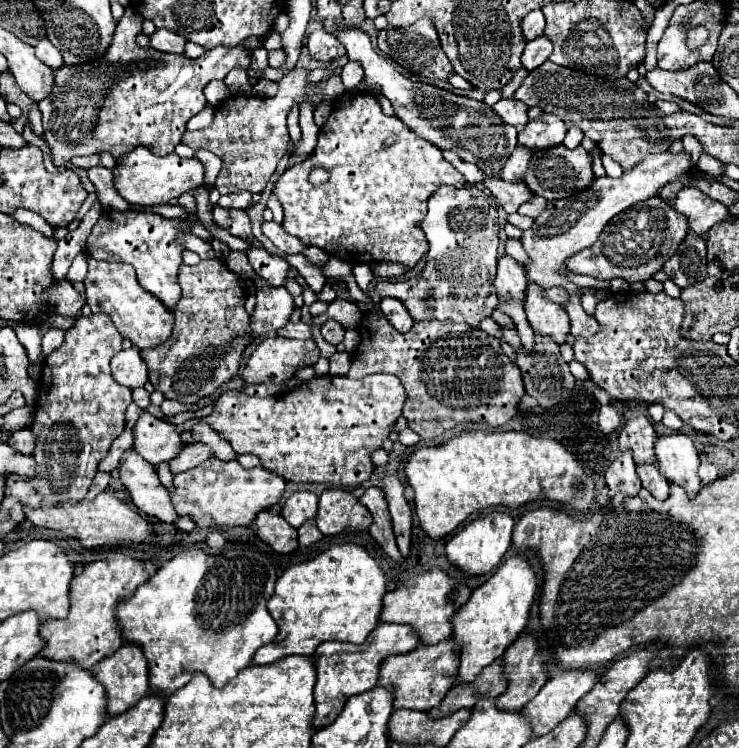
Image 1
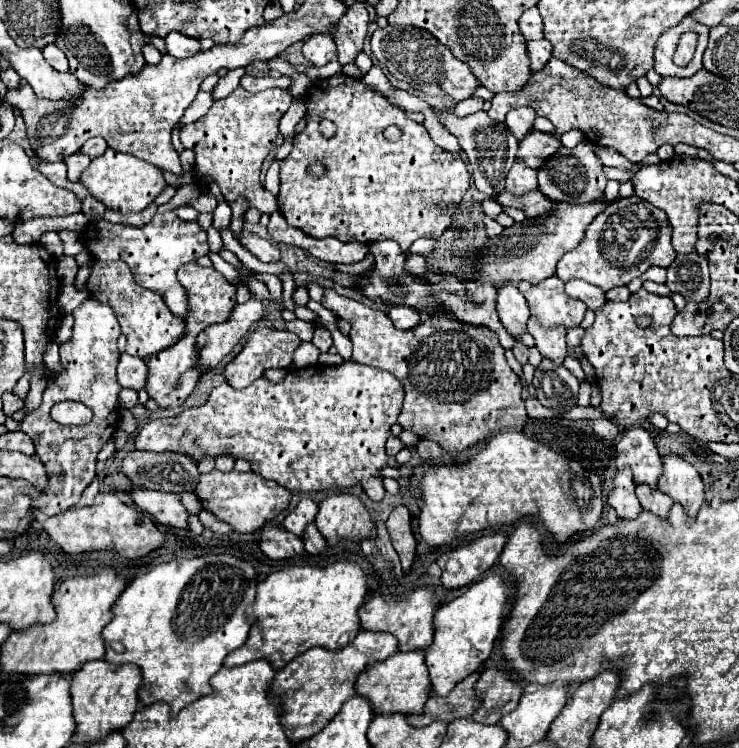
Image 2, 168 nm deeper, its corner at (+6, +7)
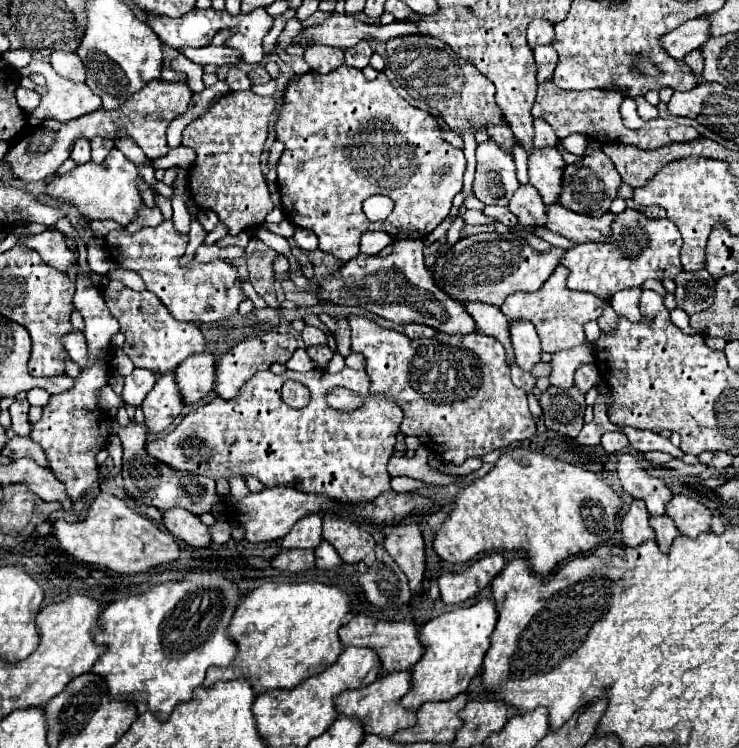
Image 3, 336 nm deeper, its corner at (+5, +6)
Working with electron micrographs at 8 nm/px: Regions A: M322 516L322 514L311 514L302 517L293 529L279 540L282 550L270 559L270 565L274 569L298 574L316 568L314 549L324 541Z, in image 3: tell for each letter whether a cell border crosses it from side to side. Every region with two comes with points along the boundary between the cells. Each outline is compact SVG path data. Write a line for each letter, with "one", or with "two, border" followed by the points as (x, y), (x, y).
A: two, border (282, 549), (309, 548), (313, 550)

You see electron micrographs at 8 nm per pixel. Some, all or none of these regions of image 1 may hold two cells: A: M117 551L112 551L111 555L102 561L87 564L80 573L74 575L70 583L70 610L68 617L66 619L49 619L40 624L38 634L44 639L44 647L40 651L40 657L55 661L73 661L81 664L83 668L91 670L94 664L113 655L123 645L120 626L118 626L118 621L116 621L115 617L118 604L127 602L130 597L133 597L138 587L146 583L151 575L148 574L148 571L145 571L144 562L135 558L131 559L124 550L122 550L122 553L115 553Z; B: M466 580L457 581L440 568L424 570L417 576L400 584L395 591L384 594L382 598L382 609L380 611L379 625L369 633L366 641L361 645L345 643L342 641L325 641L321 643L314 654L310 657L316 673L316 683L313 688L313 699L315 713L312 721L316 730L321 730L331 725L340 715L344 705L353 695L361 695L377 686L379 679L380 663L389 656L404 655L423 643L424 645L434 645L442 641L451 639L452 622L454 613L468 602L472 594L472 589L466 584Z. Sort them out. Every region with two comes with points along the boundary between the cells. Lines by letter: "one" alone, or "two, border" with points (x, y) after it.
A: one
B: two, border (381, 622), (403, 623), (411, 626), (420, 642)

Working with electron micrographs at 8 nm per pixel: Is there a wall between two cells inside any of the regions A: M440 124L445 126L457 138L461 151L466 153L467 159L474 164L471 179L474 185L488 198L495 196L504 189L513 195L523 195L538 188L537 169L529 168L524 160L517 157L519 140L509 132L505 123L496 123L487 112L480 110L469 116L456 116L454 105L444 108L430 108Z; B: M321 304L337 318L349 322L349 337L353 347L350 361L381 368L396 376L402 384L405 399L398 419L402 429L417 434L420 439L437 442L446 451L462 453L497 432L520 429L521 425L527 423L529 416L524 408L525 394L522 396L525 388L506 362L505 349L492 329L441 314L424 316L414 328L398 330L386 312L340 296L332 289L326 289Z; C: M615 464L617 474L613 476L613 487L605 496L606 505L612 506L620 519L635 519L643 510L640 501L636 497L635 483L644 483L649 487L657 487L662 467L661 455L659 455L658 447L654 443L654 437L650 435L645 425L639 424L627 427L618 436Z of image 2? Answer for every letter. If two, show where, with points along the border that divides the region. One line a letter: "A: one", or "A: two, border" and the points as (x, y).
A: two, border (516, 156), (504, 176), (505, 188)
B: one
C: two, border (617, 469), (627, 466), (635, 482)

